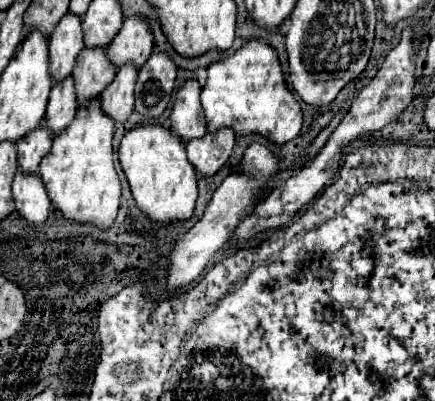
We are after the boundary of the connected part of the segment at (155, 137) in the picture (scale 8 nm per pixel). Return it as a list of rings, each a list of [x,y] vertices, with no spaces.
[[[146,123],[130,129],[118,147],[118,161],[126,173],[136,205],[148,215],[150,221],[190,219],[198,199],[196,169],[186,157],[184,143],[176,133],[160,123]]]

